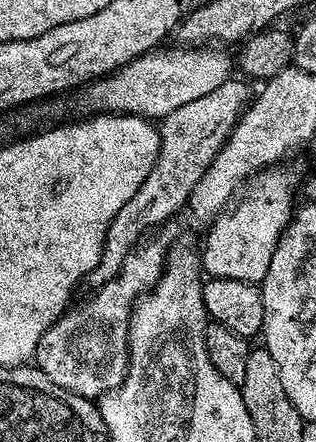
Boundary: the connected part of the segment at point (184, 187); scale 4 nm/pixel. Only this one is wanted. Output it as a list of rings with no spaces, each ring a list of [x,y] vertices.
[[[237,78],[226,79],[220,89],[212,89],[212,93],[196,101],[188,101],[188,105],[180,105],[180,109],[161,119],[158,127],[160,153],[156,157],[156,165],[152,165],[152,173],[144,177],[144,185],[140,185],[140,189],[132,193],[132,201],[128,201],[128,205],[124,205],[124,209],[120,209],[120,213],[116,213],[116,217],[112,219],[112,225],[106,234],[102,259],[92,276],[95,284],[104,284],[118,275],[135,247],[158,229],[153,227],[168,222],[181,207],[183,210],[189,204],[192,189],[196,189],[200,177],[204,177],[208,165],[214,160],[218,150],[226,144],[230,132],[251,102],[251,84]]]

